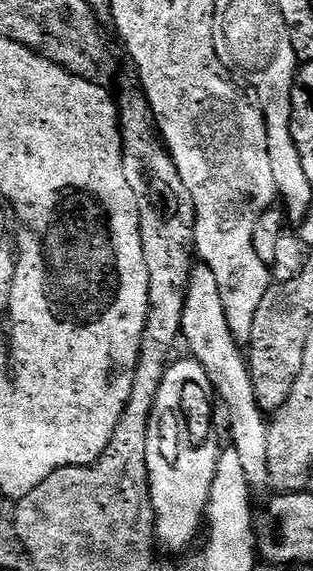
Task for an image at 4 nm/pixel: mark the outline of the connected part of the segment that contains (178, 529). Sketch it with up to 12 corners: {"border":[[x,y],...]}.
{"border":[[173,360],[148,424],[156,541],[179,554],[206,521],[214,390]]}

